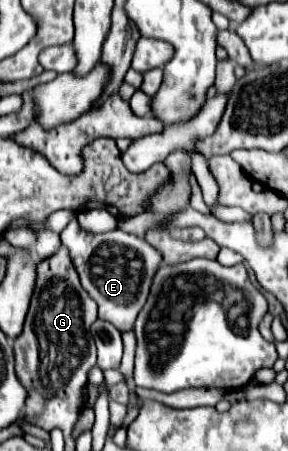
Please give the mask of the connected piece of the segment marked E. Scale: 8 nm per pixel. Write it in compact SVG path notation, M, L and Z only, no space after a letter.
M71 220L63 228L61 242L69 248L71 262L79 272L83 288L97 302L99 318L111 322L117 330L131 330L139 308L143 308L147 300L151 276L161 264L161 254L135 234L127 234L119 228L105 234L93 234L85 232L77 220Z

